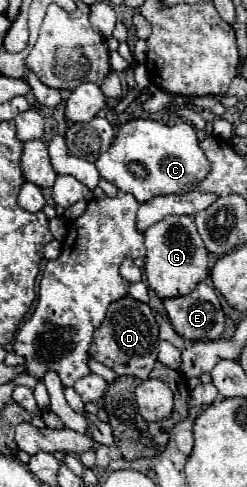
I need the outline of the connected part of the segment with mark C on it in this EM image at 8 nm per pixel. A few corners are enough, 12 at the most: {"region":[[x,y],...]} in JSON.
{"region":[[134,119],[100,177],[144,203],[210,173],[190,123]]}

